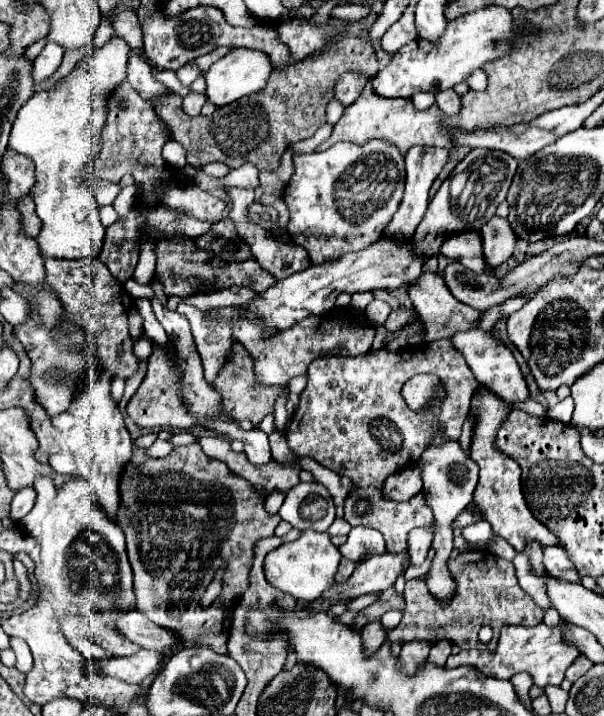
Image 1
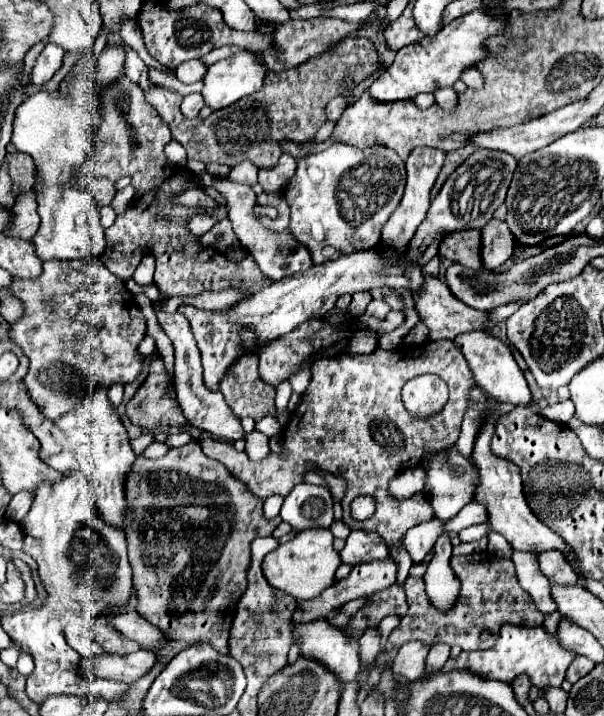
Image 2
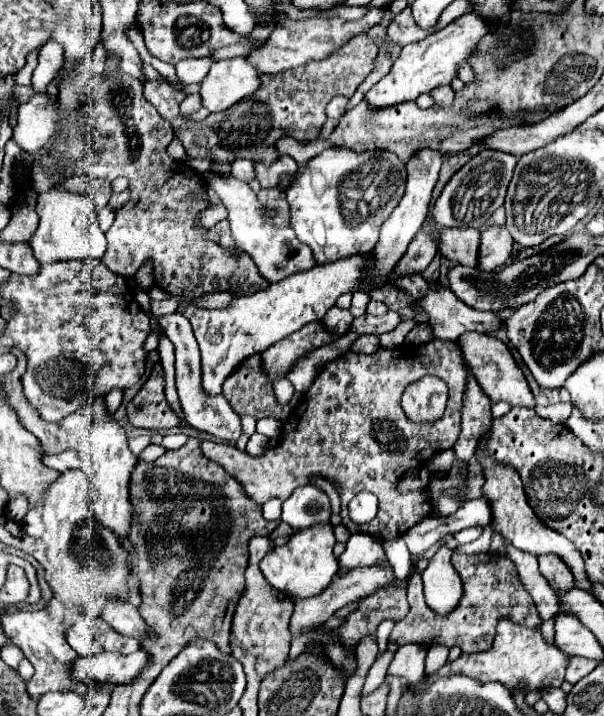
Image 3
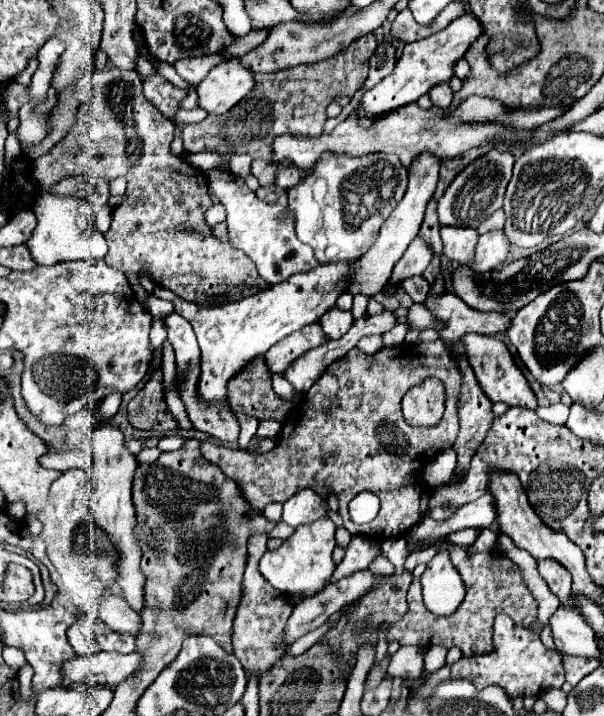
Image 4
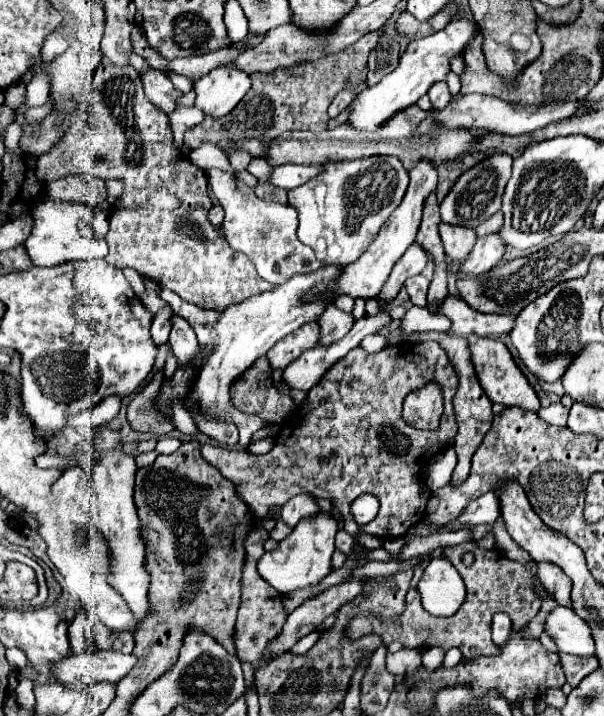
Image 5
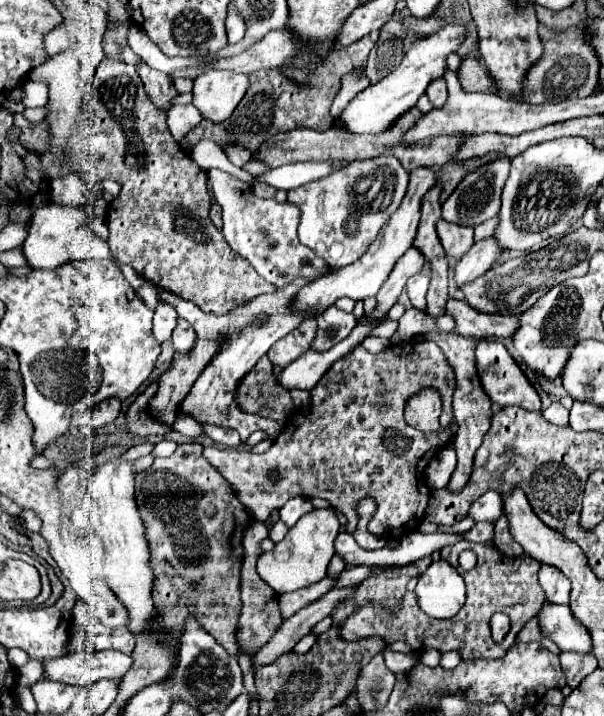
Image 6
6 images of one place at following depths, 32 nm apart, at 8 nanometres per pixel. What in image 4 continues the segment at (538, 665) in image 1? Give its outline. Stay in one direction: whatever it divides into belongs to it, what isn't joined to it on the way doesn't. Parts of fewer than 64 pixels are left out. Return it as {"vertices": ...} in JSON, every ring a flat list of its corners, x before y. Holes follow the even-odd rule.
{"vertices":[[506,614,496,616,494,624,494,650,488,654,480,656,462,656,456,664,452,666,442,666,434,674,422,674,422,684,408,692,410,698,426,698,430,690,438,684,438,680,444,678,468,678,476,684,476,688,484,688,488,684,498,684,502,686,510,698,516,696,530,696,530,694,540,694,546,688,560,688,564,684,564,668,562,668,562,654,558,650,548,650,540,636,524,626,516,626]]}

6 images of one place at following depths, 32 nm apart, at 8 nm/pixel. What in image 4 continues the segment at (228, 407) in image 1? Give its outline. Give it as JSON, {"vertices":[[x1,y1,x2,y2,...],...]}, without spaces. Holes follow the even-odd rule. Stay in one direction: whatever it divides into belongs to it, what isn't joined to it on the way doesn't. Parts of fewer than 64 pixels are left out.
{"vertices":[[262,356,250,360,226,384,226,398,234,412,284,422,292,404,280,400,272,390,272,378]]}

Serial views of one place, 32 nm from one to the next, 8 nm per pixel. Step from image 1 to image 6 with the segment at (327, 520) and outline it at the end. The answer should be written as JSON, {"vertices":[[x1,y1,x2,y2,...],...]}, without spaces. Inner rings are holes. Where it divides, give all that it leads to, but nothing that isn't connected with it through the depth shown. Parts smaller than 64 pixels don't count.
{"vertices":[[296,496,296,498,290,498,282,508,280,508,280,520,286,524,286,526,294,526,298,520,300,520,300,516,304,516,304,514,308,514,308,512,312,512,314,510,314,506,312,506,312,500,310,498,306,498,306,496]]}

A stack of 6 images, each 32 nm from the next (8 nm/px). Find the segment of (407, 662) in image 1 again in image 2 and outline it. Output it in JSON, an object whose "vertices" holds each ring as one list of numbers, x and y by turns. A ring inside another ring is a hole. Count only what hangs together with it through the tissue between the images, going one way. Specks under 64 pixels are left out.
{"vertices":[[406,642,398,656,394,658,394,672,404,676,406,680,414,680,414,678,420,678,420,674,424,672,424,666,426,666,426,656,428,656,428,650,430,646,424,644,424,642]]}

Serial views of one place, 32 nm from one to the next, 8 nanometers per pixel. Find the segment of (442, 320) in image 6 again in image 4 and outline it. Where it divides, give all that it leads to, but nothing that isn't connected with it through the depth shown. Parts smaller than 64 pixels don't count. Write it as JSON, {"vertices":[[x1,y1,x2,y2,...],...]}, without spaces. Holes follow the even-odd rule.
{"vertices":[[414,304,410,307,406,322,409,325,409,330,441,330,445,326,444,322,436,320,422,304]]}

